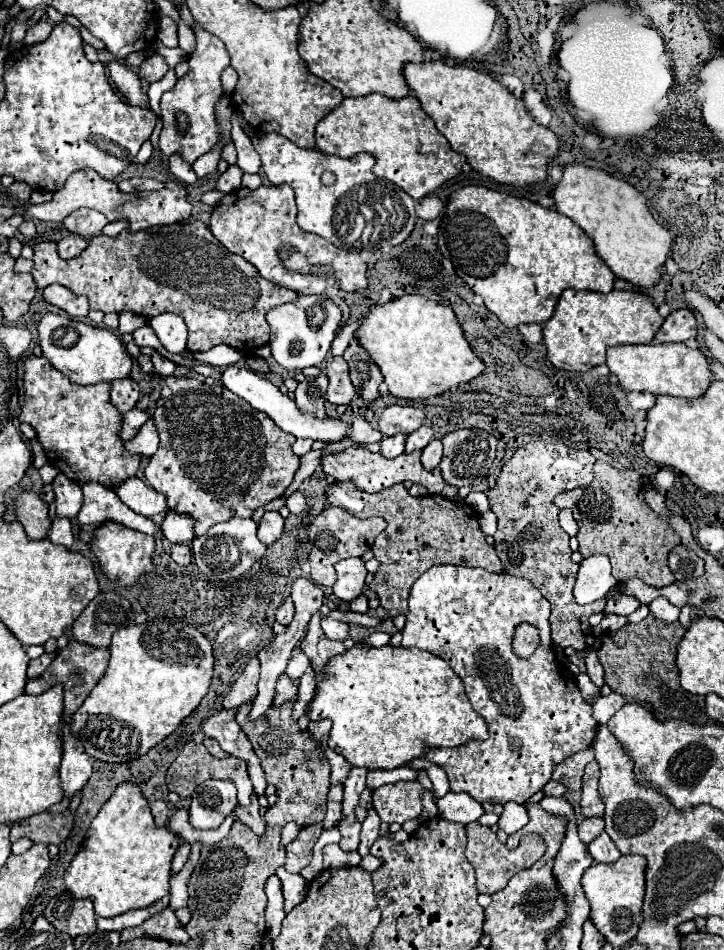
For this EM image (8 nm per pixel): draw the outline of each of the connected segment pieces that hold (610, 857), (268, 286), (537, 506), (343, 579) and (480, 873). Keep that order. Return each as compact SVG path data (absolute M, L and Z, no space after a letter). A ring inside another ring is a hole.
M606 833L598 835L588 845L588 851L590 851L590 855L592 855L592 859L596 863L614 863L614 861L618 861L622 857L622 853L618 851L618 847L612 843L612 839Z
M202 221L192 223L176 223L150 227L144 231L122 231L116 237L96 235L90 239L88 247L74 259L60 259L54 241L44 241L34 245L34 281L38 289L46 285L58 283L68 287L76 295L86 295L90 301L90 309L98 309L104 313L110 311L132 311L136 315L154 317L160 313L178 313L188 325L188 351L208 351L214 345L230 345L238 351L250 351L254 347L262 347L268 343L268 325L266 313L272 307L284 305L296 299L296 293L284 287L278 287L264 277L260 277L258 269L250 265L246 259L226 251L224 245L208 231Z
M544 439L536 443L526 443L514 451L510 461L502 467L496 485L486 491L490 509L498 517L494 549L504 565L504 571L528 579L550 601L552 639L554 645L562 649L590 649L594 643L594 635L588 625L588 617L592 613L602 613L606 607L606 601L596 601L584 607L574 601L572 589L578 565L570 559L570 535L562 531L558 523L560 509L552 503L558 493L576 487L588 487L588 483L592 483L594 479L594 461L596 459L590 451L568 447L562 441Z
M348 557L338 561L336 565L336 583L332 587L334 595L342 601L352 601L362 593L364 587L364 577L366 577L366 567L360 557Z
M478 821L474 823L468 823L466 825L466 831L468 831L468 845L466 845L466 857L468 861L474 865L476 869L476 879L478 879L478 889L480 893L486 893L486 895L492 895L500 889L506 887L506 883L516 875L520 873L522 869L528 869L532 867L546 851L546 843L542 841L540 835L532 833L532 835L526 835L522 837L522 843L510 851L504 843L498 841L496 833L490 829L490 827L484 827L480 825Z

